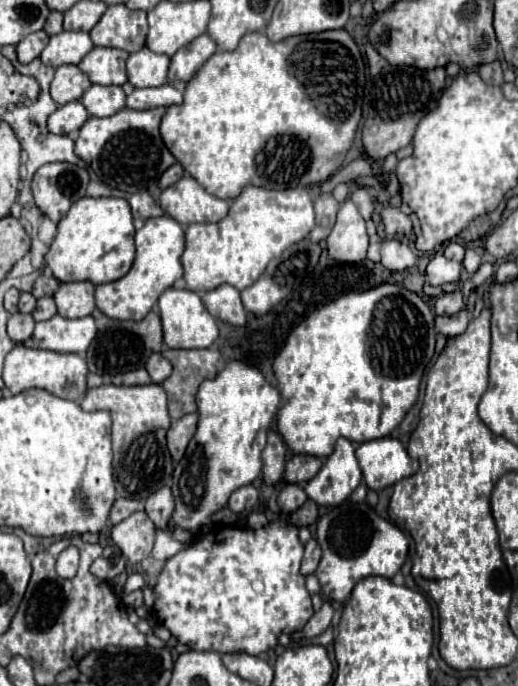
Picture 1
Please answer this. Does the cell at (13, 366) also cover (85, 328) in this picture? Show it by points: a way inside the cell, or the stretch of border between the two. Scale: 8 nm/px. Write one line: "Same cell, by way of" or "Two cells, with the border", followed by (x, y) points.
Two cells, with the border (24, 344), (25, 346), (31, 347), (32, 349), (43, 349), (48, 351), (56, 351), (56, 353), (75, 353), (82, 355)

